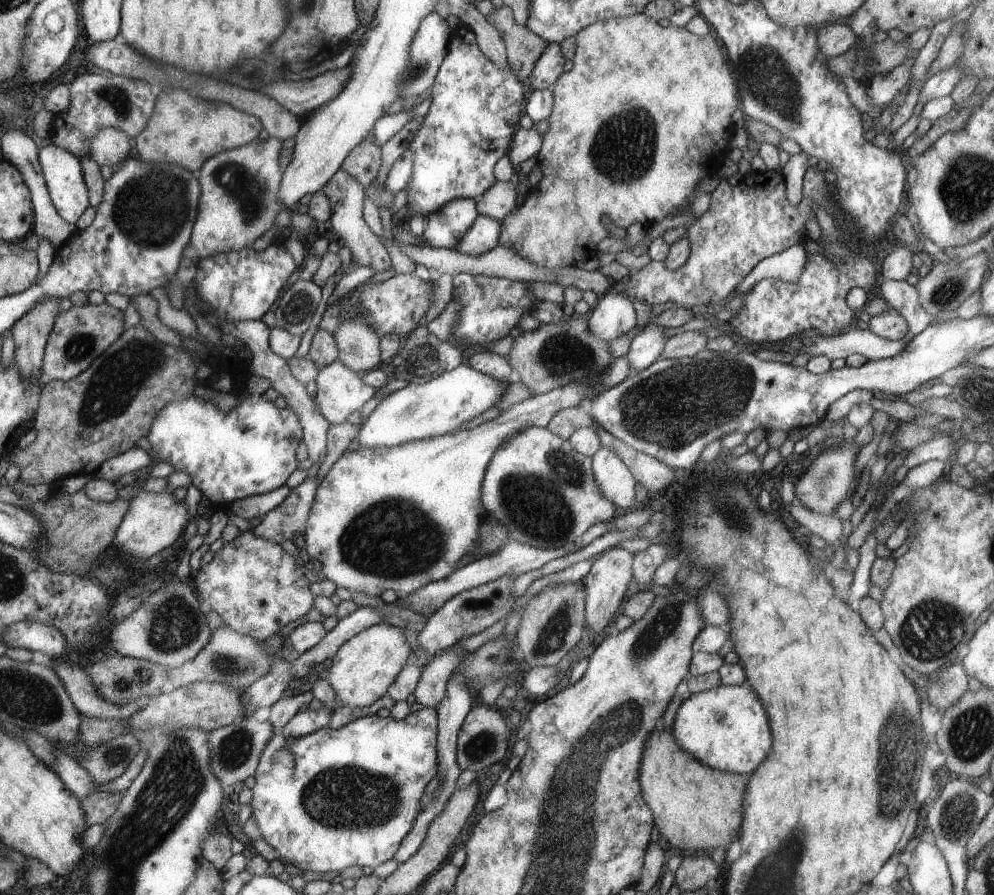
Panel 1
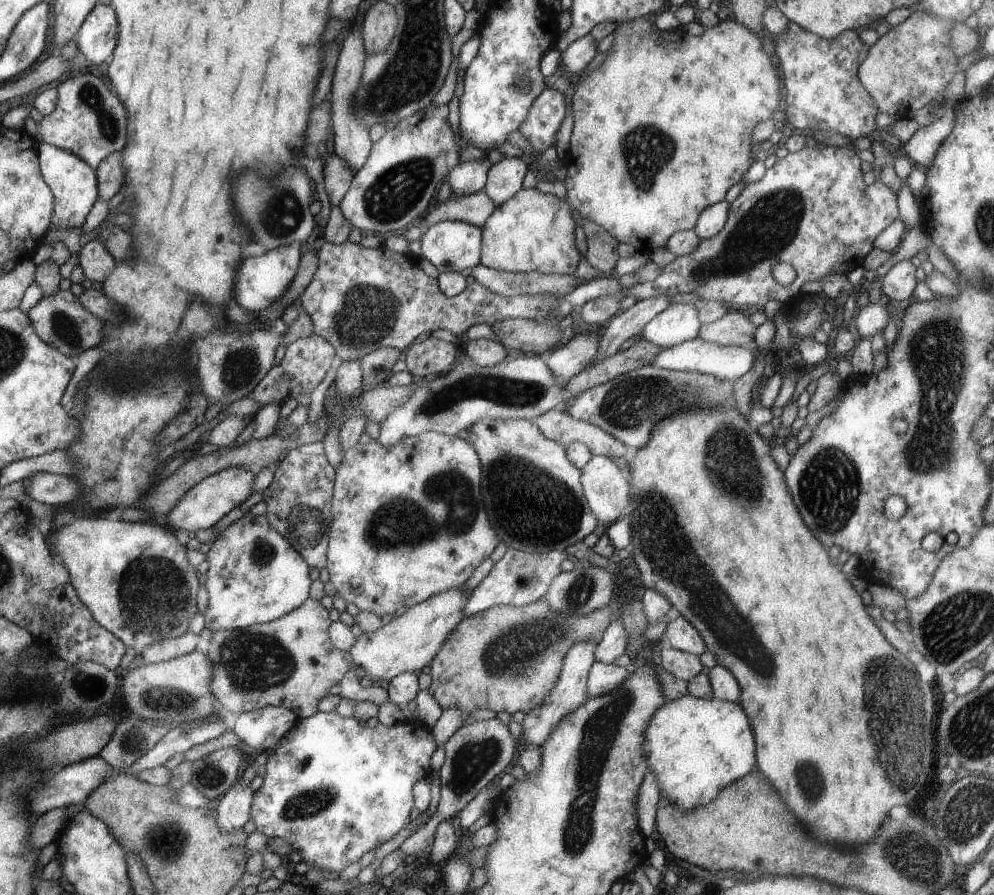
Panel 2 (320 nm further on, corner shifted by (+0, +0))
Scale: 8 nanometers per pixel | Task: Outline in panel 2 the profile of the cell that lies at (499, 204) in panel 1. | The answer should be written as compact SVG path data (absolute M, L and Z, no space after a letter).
M479 190L471 195L451 196L446 201L435 201L426 212L424 222L429 227L442 221L462 221L481 229L497 207L487 193Z

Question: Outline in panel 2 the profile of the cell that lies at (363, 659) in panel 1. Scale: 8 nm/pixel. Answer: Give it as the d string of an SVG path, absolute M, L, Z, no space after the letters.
M464 585L451 588L407 608L398 616L385 619L382 628L376 632L362 633L357 638L349 650L350 656L363 674L386 682L406 671L420 672L434 660L461 620L466 618L463 613L471 592Z

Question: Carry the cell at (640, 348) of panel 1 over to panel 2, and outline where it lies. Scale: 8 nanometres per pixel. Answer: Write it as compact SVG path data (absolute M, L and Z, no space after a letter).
M672 303L655 316L641 332L641 338L664 347L696 339L704 323L695 304Z

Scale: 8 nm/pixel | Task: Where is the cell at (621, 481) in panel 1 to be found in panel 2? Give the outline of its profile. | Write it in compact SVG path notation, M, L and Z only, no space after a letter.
M593 455L581 468L581 487L585 499L605 529L624 516L630 509L628 474L609 457Z

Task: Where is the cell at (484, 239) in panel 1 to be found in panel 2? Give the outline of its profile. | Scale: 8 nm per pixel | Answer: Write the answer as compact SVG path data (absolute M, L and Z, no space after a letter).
M442 221L429 226L420 238L423 258L430 260L439 273L448 271L461 272L480 264L482 233L477 226L462 221Z

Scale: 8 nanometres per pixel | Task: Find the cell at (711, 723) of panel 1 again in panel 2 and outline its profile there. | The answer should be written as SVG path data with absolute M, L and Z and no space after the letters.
M692 695L665 702L652 716L645 730L643 755L661 792L662 803L671 804L684 812L712 802L731 782L756 768L755 738L750 719L738 702L699 699Z

